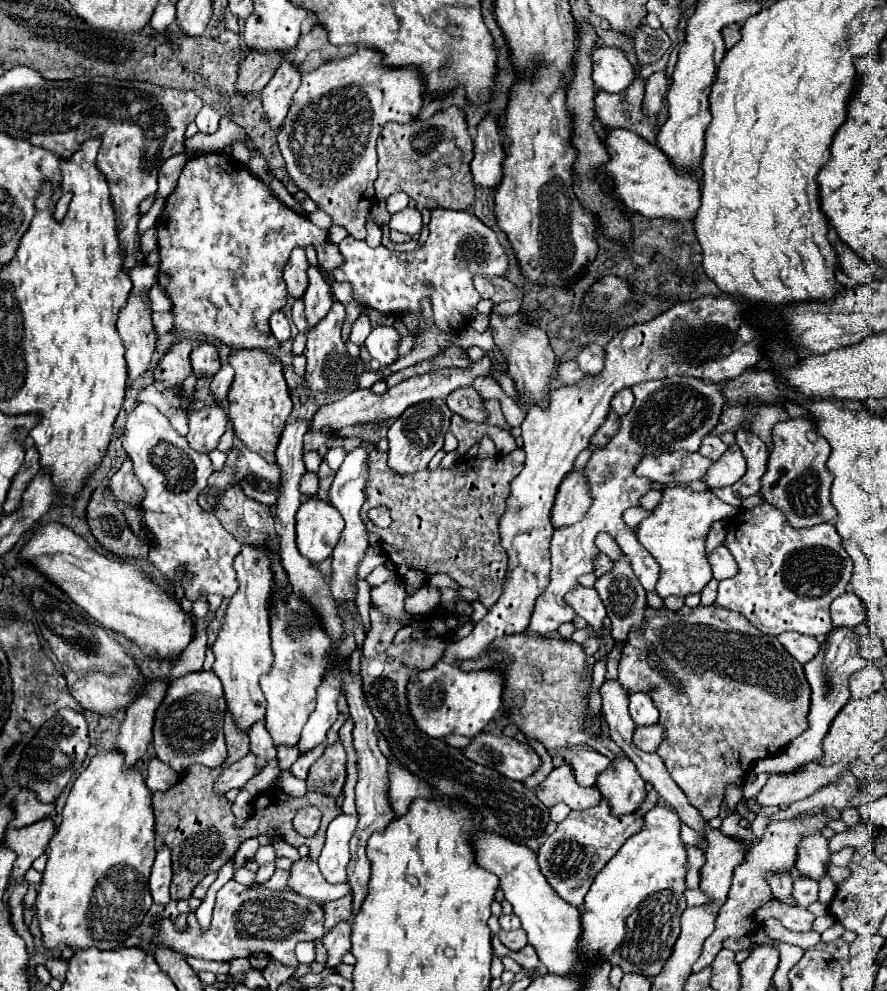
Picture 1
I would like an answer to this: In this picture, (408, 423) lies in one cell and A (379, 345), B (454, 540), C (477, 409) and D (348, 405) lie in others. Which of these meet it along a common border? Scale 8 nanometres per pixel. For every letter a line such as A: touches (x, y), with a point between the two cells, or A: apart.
A: apart
B: touches (399, 474)
C: touches (448, 406)
D: touches (415, 404)

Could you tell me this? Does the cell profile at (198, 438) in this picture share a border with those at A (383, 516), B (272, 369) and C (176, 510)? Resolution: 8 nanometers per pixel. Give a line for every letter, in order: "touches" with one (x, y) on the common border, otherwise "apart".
A: apart
B: touches (228, 417)
C: touches (193, 448)

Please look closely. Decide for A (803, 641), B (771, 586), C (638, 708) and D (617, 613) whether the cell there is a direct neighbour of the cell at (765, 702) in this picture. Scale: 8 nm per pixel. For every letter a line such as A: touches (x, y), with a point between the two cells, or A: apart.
A: touches (788, 651)
B: touches (745, 619)
C: touches (651, 699)
D: touches (638, 627)

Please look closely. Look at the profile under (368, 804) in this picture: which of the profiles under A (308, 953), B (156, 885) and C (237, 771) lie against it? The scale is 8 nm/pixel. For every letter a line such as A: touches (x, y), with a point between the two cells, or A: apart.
A: apart
B: apart
C: apart

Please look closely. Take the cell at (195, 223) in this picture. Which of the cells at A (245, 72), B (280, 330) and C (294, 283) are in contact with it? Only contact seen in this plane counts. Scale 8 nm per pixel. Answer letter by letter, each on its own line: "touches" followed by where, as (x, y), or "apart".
A: apart
B: touches (270, 327)
C: touches (284, 267)

